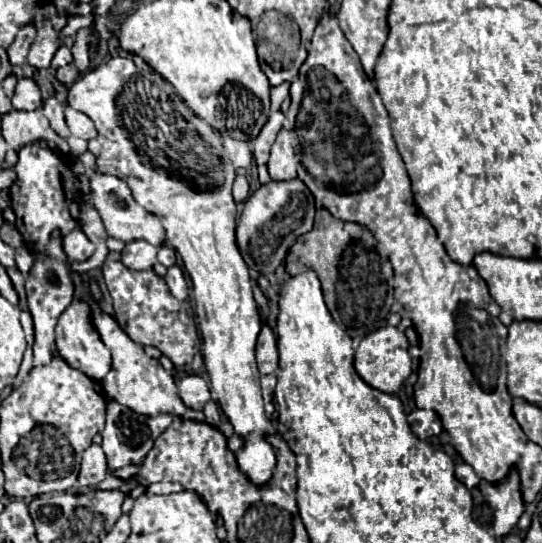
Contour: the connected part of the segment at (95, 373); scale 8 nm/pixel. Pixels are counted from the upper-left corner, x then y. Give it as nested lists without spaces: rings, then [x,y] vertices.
[[[74,301],[58,319],[56,325],[56,349],[58,355],[80,373],[86,373],[90,379],[102,381],[112,367],[112,355],[100,337],[94,333],[94,305],[86,301]]]

